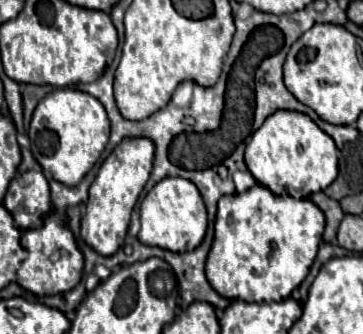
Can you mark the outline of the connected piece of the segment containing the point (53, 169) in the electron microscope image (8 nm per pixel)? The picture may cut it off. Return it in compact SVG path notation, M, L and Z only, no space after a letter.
M54 89L34 109L28 137L34 159L60 183L76 185L102 155L110 135L104 105L80 89Z

